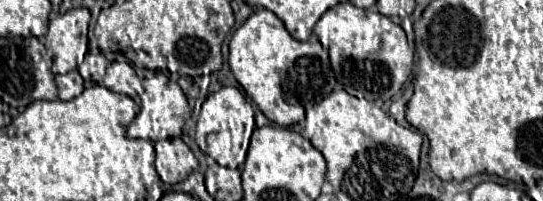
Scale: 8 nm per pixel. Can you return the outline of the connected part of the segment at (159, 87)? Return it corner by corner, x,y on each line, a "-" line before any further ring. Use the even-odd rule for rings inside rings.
153,73
153,75
145,77
143,87
145,87
145,93
143,88
143,93
139,97
139,103
137,103
141,104
141,111
137,113
137,117
127,127
127,137
147,139
147,141
181,137
181,129
185,125
185,117
187,117
187,111
189,111
187,97
183,95
181,87
173,81
169,81
163,73

